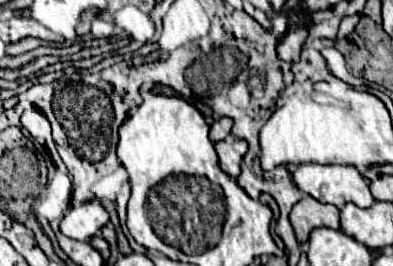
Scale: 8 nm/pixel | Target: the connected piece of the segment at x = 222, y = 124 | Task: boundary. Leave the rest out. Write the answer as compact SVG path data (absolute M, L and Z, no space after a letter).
M219 118L219 120L215 120L213 126L211 126L211 132L209 132L211 142L225 140L231 134L231 126L233 126L233 120L231 118Z

